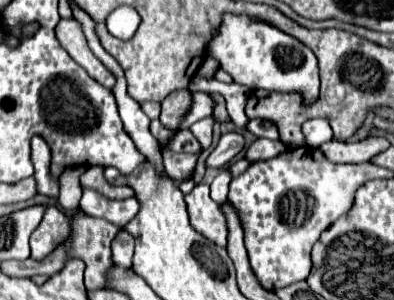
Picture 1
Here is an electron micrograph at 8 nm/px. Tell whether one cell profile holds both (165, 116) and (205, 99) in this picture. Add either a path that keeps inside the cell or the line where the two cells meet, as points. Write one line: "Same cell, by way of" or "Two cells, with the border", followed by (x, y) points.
Two cells, with the border (180, 129), (180, 125), (182, 124), (184, 117), (188, 114), (188, 111), (192, 106), (192, 93)

